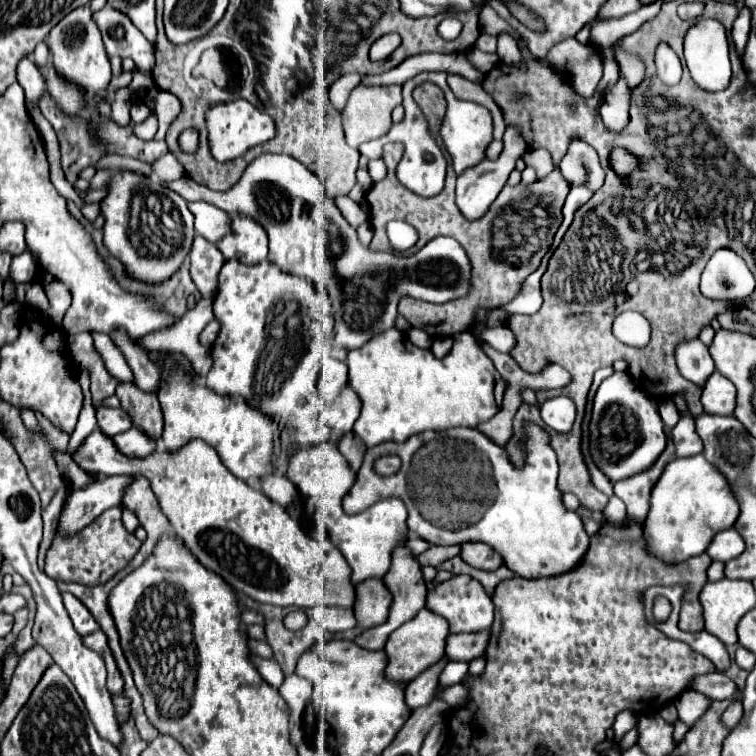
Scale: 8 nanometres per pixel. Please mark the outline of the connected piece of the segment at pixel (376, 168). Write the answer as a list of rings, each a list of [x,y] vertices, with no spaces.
[[[379,158],[379,160],[369,160],[369,176],[373,182],[379,182],[383,180],[385,176],[385,162]]]

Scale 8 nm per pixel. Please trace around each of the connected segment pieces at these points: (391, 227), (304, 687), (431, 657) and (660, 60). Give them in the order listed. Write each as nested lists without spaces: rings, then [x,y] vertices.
[[[393,220],[387,224],[387,236],[389,236],[389,242],[391,242],[391,248],[395,251],[405,251],[413,246],[417,242],[417,230],[403,222],[403,220]]]
[[[293,674],[289,678],[285,678],[283,686],[279,688],[279,692],[283,694],[285,702],[289,704],[291,708],[291,722],[299,722],[301,716],[303,716],[303,710],[305,710],[305,704],[309,702],[311,698],[311,682],[307,682],[305,678]]]
[[[423,608],[419,610],[419,614],[405,622],[399,630],[395,630],[387,644],[385,644],[385,652],[389,656],[389,664],[385,668],[385,676],[389,680],[397,680],[397,682],[411,682],[415,676],[419,676],[419,672],[423,672],[425,668],[429,668],[431,664],[435,664],[435,660],[439,660],[439,656],[445,654],[445,638],[449,636],[449,624],[443,616]]]
[[[667,44],[659,46],[659,52],[655,56],[655,64],[657,64],[657,74],[665,84],[677,84],[681,80],[681,62],[677,58],[675,52],[671,52],[671,48],[667,48]]]

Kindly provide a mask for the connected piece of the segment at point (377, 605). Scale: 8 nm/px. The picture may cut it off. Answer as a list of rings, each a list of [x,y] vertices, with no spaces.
[[[371,578],[357,586],[357,602],[353,608],[357,626],[371,628],[383,624],[389,616],[389,608],[391,608],[391,592],[387,590],[381,578]]]

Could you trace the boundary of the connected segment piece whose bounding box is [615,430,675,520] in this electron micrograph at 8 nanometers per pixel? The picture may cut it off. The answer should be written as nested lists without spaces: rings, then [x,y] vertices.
[[[667,430],[667,436],[669,436],[667,448],[665,448],[665,452],[657,458],[657,462],[651,468],[647,468],[645,472],[639,472],[635,476],[629,476],[625,480],[615,482],[615,494],[625,502],[629,516],[645,520],[645,516],[649,512],[651,488],[659,480],[665,464],[675,458],[675,446],[671,442],[671,432],[669,430]]]

